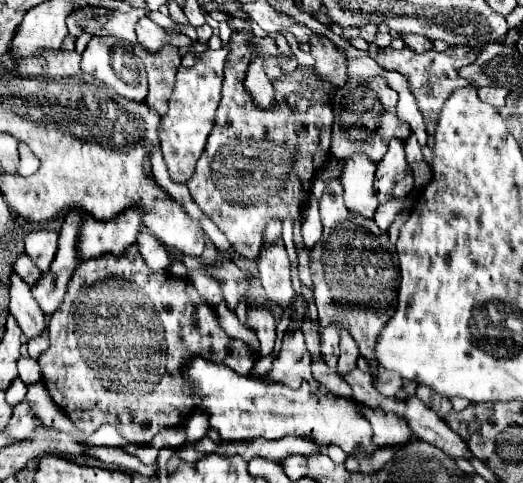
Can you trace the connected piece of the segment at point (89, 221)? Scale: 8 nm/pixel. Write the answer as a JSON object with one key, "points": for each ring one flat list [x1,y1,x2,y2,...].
{"points":[[130,206,108,223,84,213,84,224,78,236,78,254,80,258,94,258,102,254,120,256,136,242,136,236,142,230,144,214,140,214,140,206]]}

